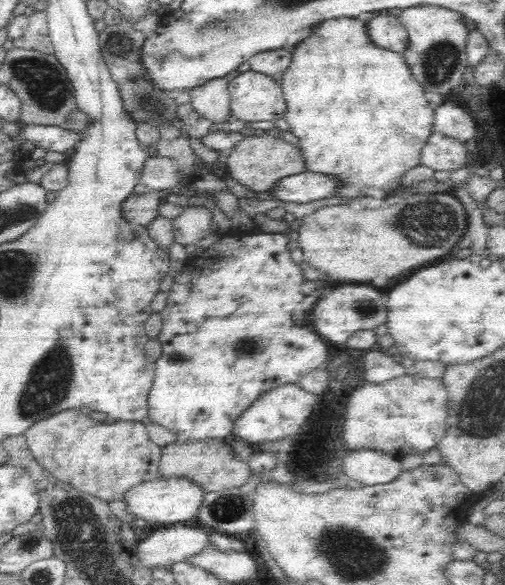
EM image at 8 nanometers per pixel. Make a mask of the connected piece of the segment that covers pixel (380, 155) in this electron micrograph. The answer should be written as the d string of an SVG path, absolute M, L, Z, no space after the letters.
M342 17L337 19L328 19L323 23L317 24L312 30L311 35L302 39L295 46L292 53L292 62L289 64L287 71L283 73L280 85L286 102L285 120L289 124L289 131L297 137L299 142L295 144L300 149L305 159L305 170L315 173L331 174L337 178L339 189L337 196L341 195L343 199L355 199L357 195L368 192L371 188L377 188L385 195L400 190L405 187L400 183L400 177L404 171L409 171L412 167L417 167L420 163L420 155L423 147L432 135L434 123L434 110L430 107L425 98L423 87L415 80L415 76L409 69L405 58L394 51L389 51L377 47L369 36L367 36L367 18Z

